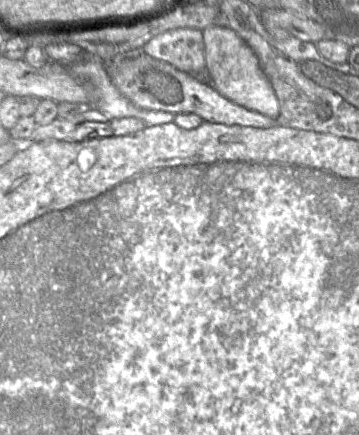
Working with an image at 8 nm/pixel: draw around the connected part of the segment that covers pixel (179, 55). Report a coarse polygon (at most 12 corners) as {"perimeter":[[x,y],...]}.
{"perimeter":[[199,29],[166,31],[141,52],[186,73],[205,69]]}

